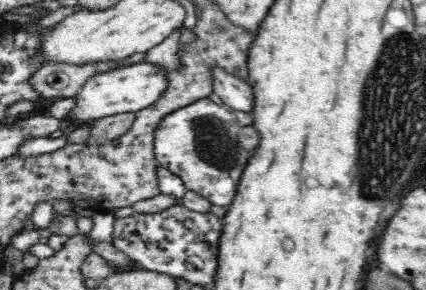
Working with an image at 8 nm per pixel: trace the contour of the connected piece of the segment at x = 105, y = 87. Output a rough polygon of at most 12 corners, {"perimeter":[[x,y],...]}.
{"perimeter":[[141,61],[87,78],[71,120],[136,114],[165,90]]}

